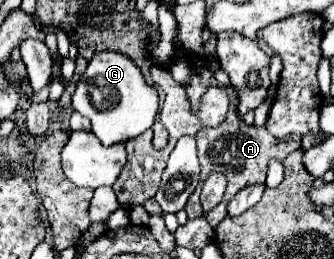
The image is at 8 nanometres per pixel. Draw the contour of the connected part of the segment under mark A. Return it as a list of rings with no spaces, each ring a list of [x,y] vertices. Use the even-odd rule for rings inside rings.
[[[228,86],[224,90],[230,96],[230,112],[228,112],[226,120],[218,128],[204,128],[204,130],[200,130],[196,134],[196,144],[198,144],[198,158],[200,158],[200,180],[204,180],[212,170],[214,172],[222,172],[226,176],[226,180],[228,180],[226,192],[224,192],[222,202],[216,208],[212,208],[210,212],[204,212],[200,202],[198,202],[202,184],[198,184],[194,194],[190,196],[190,200],[186,204],[186,212],[188,212],[190,220],[198,218],[200,214],[204,214],[204,218],[208,218],[208,224],[212,228],[216,228],[226,218],[226,206],[228,206],[228,202],[234,198],[234,194],[240,188],[250,186],[250,184],[264,184],[266,182],[266,170],[268,170],[266,166],[270,164],[270,160],[280,160],[282,162],[290,152],[300,148],[300,138],[298,136],[288,136],[286,140],[278,142],[278,138],[268,134],[268,130],[258,128],[258,126],[248,126],[236,112],[238,96],[236,96],[234,88]]]

